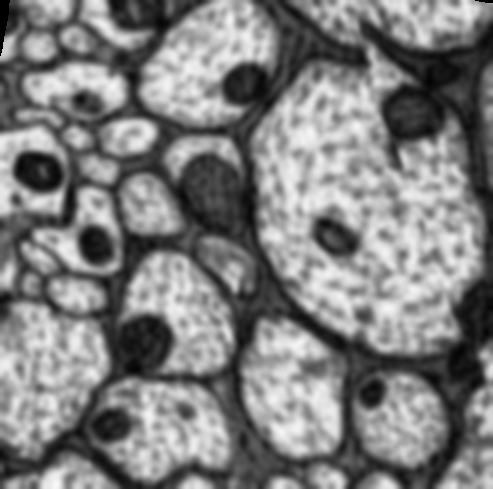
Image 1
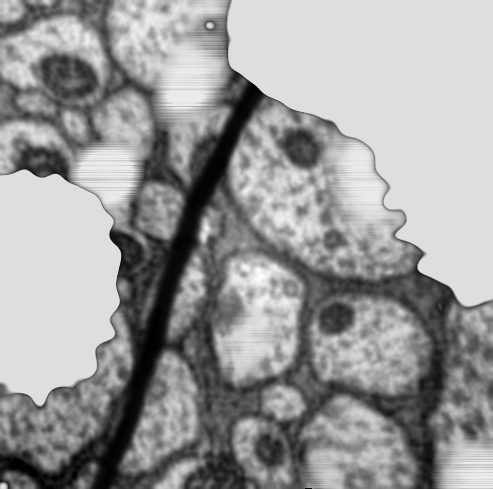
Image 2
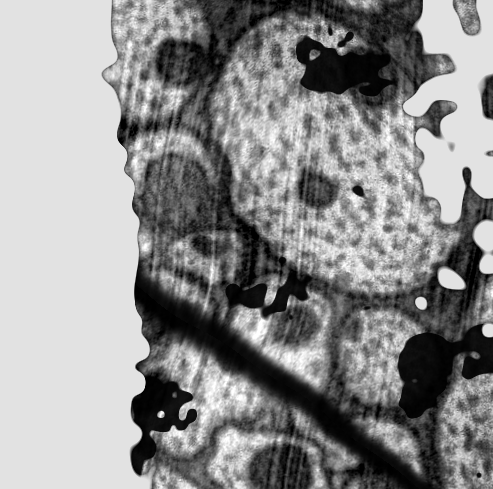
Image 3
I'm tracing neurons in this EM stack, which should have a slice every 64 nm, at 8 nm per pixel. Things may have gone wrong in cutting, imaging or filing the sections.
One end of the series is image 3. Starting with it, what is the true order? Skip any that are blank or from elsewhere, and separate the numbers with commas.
3, 1, 2

